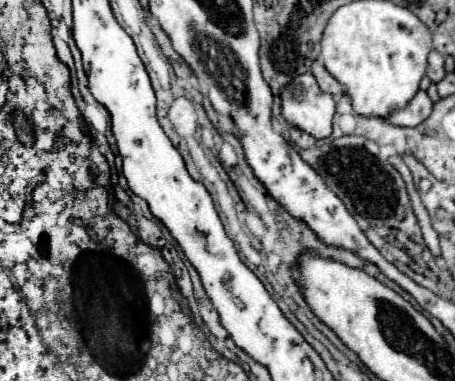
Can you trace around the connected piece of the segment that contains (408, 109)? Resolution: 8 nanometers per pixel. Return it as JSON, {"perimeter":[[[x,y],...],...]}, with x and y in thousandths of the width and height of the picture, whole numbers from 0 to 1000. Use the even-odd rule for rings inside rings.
{"perimeter":[[[921,236],[908,252],[908,262],[899,268],[899,278],[890,278],[881,289],[868,289],[855,304],[855,320],[868,325],[868,331],[916,331],[947,299],[947,289],[952,289],[947,257],[938,252],[938,241]]]}

